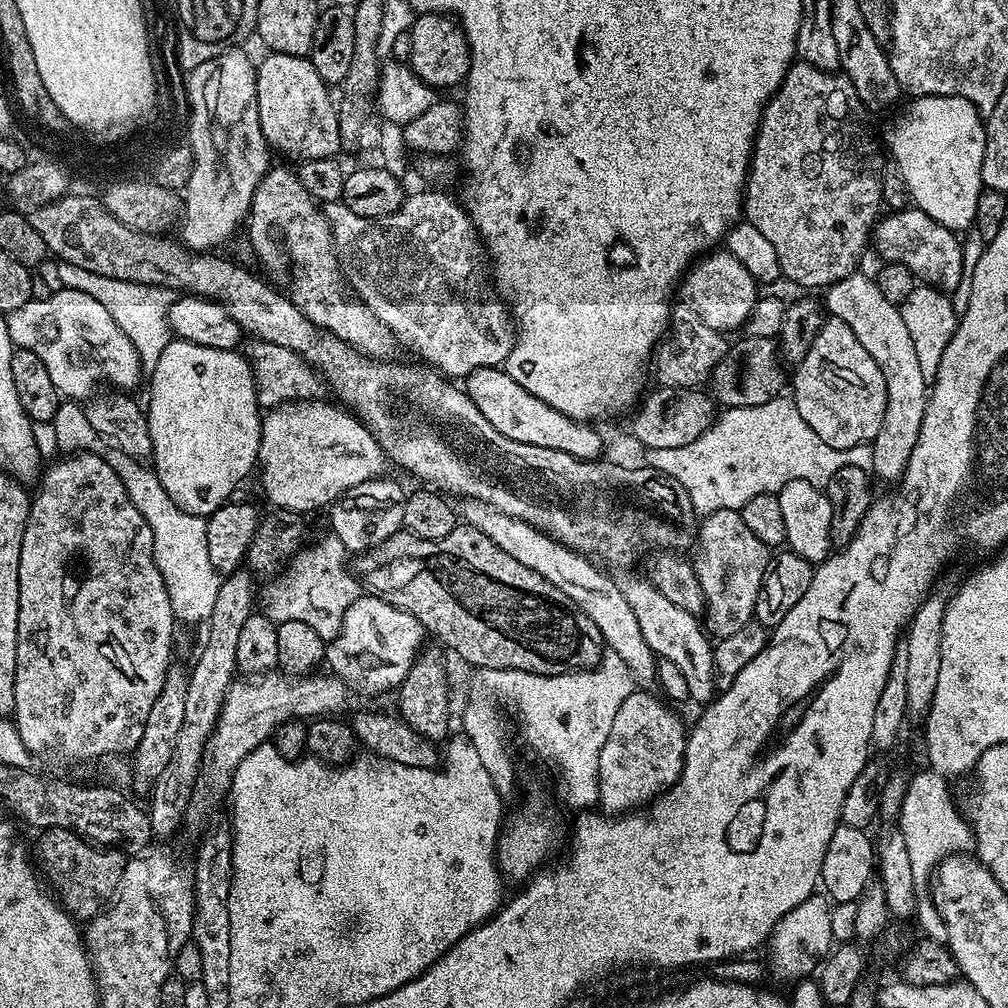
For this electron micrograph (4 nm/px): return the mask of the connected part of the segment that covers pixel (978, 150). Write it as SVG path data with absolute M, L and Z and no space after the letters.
M918 96L911 101L912 105L905 110L901 116L896 116L892 120L892 125L885 130L884 136L882 132L882 140L886 145L887 155L893 162L898 164L899 170L902 172L902 178L905 179L911 196L911 203L917 208L921 208L926 214L930 214L930 218L934 218L934 222L938 222L942 226L946 226L951 232L963 234L969 228L975 225L974 210L978 210L978 198L984 188L982 182L982 158L986 154L986 120L980 115L980 112L970 102L966 102L966 98L958 98L957 96Z

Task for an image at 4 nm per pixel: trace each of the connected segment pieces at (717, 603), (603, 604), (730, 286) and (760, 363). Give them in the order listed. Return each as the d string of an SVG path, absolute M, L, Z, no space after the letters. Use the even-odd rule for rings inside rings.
M734 508L707 513L694 536L694 567L702 588L703 611L708 611L706 628L713 637L723 638L754 620L764 571L770 550L742 522Z
M464 500L461 505L458 512L467 527L482 530L482 534L486 534L490 542L498 546L498 550L506 550L510 558L518 558L518 562L534 570L534 574L542 574L546 582L558 586L558 590L562 590L566 598L574 601L588 615L590 622L598 626L601 641L611 652L618 654L622 662L626 662L633 681L641 689L651 689L653 687L651 684L657 683L658 657L646 644L646 638L642 638L642 629L638 627L638 618L634 618L634 610L630 610L626 598L622 598L619 585L604 573L599 572L602 570L589 557L580 555L575 549L568 548L565 544L560 544L554 537L530 526L525 520L510 518L510 514L502 514L502 510L494 510L494 506L486 502Z
M712 250L699 257L685 272L678 284L678 296L684 299L681 300L683 307L698 314L710 330L731 334L735 328L743 329L747 325L758 299L758 285L750 270L746 270L734 254L727 250Z
M745 335L744 340L729 347L715 372L710 377L710 392L724 408L741 408L742 406L762 406L777 399L786 388L785 365L778 351L777 341L773 338L758 338Z

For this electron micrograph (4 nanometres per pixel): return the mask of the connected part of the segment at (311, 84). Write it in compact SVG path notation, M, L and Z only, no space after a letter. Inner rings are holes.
M271 52L265 55L265 59L257 63L256 85L258 93L258 114L259 125L262 126L263 136L266 138L269 147L273 151L280 151L282 155L296 160L297 163L304 163L314 158L334 158L342 149L340 139L339 123L324 116L333 115L334 98L332 100L329 92L329 85L314 70L314 66L309 57L282 54L281 52Z

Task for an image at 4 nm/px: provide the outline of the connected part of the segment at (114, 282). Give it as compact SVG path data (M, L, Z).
M63 262L57 263L55 267L63 287L82 290L82 294L98 298L98 302L102 302L102 306L110 310L110 318L114 318L122 334L126 334L126 338L134 342L141 369L151 374L154 366L158 366L158 358L162 358L162 350L166 350L168 341L173 339L172 327L168 325L168 308L174 299L173 289L157 288L155 284L135 284L129 280L106 278L106 274L94 274L90 270L82 270L82 266Z

